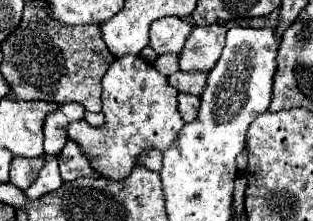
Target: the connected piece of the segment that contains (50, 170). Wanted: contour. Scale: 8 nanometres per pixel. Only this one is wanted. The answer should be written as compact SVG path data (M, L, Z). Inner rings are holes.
M45 155L45 167L41 169L39 177L35 179L35 183L25 191L25 195L29 199L39 199L43 197L45 193L51 193L55 189L61 187L61 175L59 175L59 167L57 167L57 157L51 157L51 155Z

